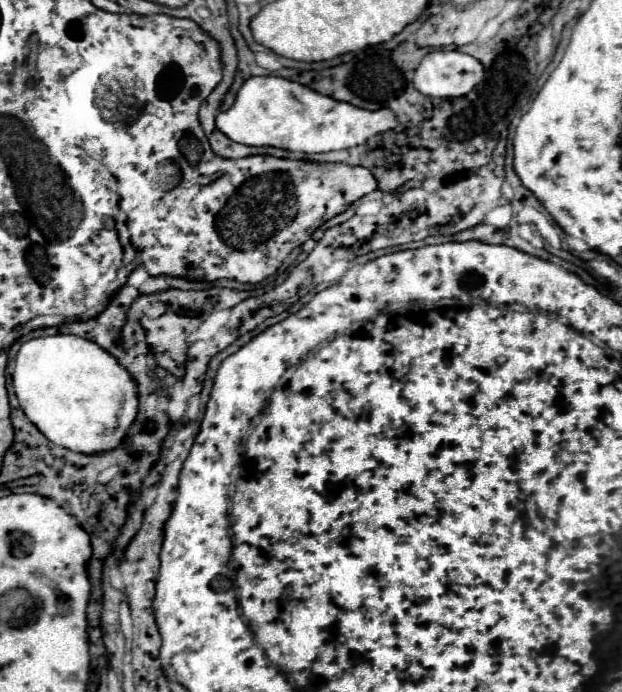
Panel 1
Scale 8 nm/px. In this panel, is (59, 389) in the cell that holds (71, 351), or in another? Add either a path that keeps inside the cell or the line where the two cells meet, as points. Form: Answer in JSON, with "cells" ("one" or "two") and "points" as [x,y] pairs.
{"cells":"one","points":[[59,370]]}

